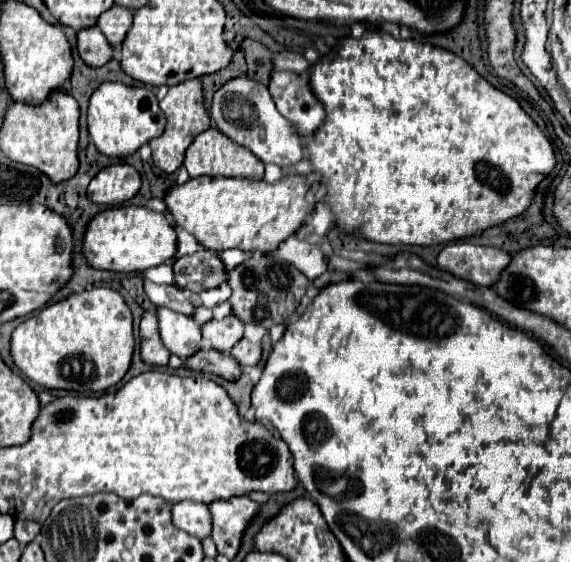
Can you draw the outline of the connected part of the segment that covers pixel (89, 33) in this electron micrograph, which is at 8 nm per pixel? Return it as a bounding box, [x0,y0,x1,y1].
[78,27,112,67]

